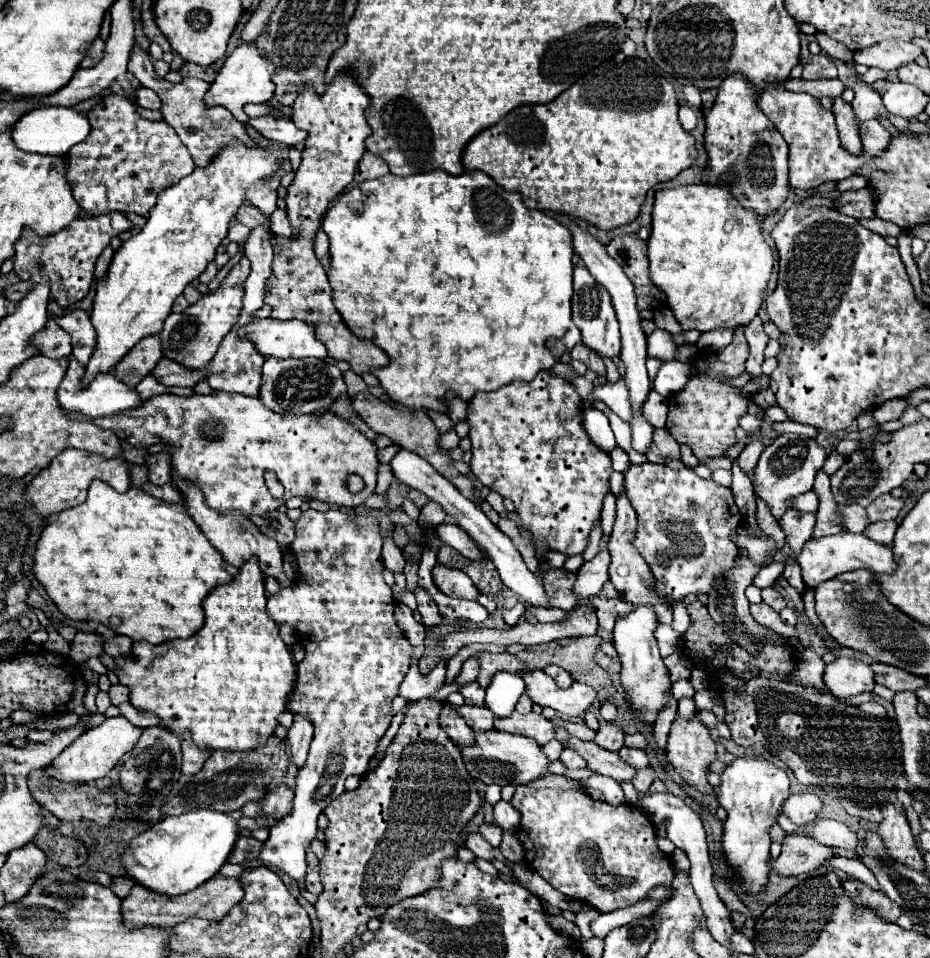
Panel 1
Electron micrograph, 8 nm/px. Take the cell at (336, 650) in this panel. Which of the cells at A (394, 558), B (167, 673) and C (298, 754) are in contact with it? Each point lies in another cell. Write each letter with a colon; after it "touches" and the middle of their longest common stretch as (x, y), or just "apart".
A: touches (381, 551)
B: touches (293, 686)
C: touches (312, 736)

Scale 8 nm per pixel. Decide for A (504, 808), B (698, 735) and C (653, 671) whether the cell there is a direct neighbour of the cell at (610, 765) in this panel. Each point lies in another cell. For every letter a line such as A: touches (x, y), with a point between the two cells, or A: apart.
A: apart
B: apart
C: apart

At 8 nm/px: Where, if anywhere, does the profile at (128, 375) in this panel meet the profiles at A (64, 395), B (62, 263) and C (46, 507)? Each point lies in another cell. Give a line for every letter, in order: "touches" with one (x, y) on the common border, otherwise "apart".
A: touches (122, 380)
B: apart
C: apart

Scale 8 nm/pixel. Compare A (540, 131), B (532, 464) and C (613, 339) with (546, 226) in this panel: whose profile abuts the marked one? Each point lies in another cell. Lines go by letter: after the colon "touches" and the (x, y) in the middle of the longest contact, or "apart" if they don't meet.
A: touches (506, 188)
B: touches (509, 382)
C: touches (570, 307)

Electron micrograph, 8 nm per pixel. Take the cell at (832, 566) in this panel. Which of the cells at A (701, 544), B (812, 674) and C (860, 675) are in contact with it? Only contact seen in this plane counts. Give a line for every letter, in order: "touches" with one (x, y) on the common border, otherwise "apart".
A: apart
B: apart
C: apart

